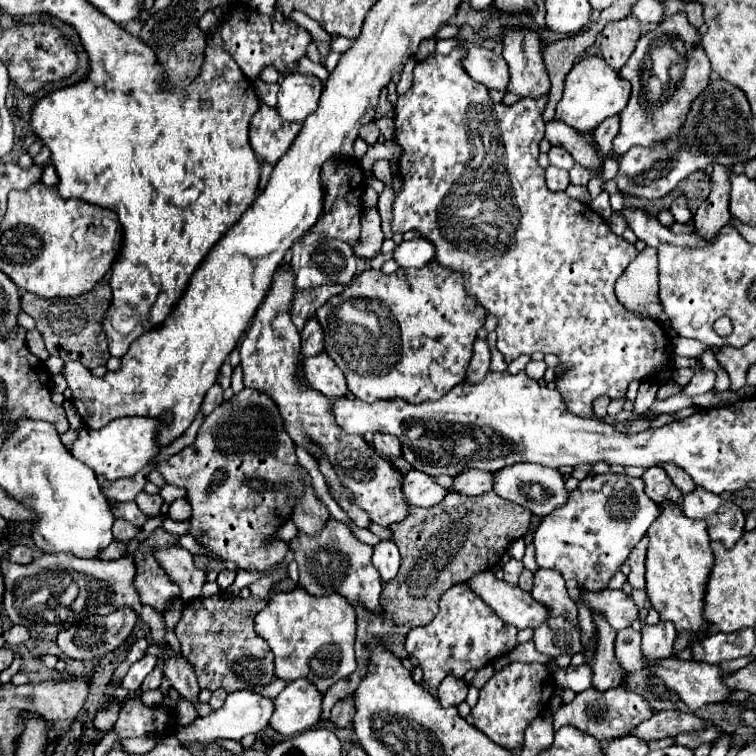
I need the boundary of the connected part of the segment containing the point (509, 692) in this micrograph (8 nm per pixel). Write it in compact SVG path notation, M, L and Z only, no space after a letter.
M511 662L503 670L495 672L487 684L479 690L479 702L473 708L473 724L491 736L493 742L499 742L507 750L515 752L523 748L523 734L525 728L541 714L541 710L549 702L549 692L545 694L545 680L547 670L543 664L523 664L523 662Z

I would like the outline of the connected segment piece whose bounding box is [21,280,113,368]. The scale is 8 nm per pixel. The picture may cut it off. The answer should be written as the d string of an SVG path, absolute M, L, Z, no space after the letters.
M101 280L87 296L79 296L79 298L71 298L71 300L63 300L63 298L45 300L45 298L29 294L29 292L25 292L21 296L21 308L31 318L35 318L37 330L41 332L41 336L45 340L47 352L53 356L59 356L65 362L79 360L87 368L105 366L107 360L111 358L111 354L107 350L107 336L103 330L103 318L105 318L107 310L111 308L111 302L113 302L113 294L111 294L111 286L107 280Z

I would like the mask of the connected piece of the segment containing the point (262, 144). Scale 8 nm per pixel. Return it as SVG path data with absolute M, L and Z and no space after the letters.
M261 102L261 110L251 120L249 128L249 142L257 160L261 164L267 162L275 166L277 160L291 148L299 130L301 124L287 124L279 120L275 108L269 108L267 104Z

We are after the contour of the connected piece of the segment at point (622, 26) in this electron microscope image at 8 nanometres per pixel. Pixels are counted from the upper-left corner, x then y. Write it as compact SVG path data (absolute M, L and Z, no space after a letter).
M633 16L609 22L603 28L601 54L615 72L619 72L623 64L629 60L639 36L641 36L641 26L639 26L639 20Z

